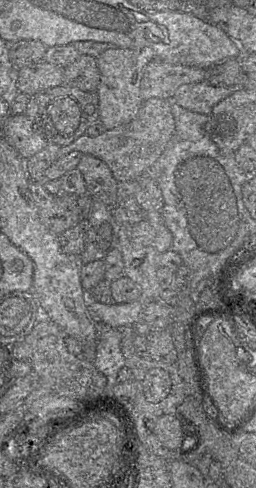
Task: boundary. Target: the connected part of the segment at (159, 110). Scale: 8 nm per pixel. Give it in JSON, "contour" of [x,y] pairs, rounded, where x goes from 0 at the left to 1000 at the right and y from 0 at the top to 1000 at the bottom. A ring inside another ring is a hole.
{"contour":[[[586,201],[563,207],[543,230],[508,250],[457,262],[414,266],[395,277],[371,281],[340,275],[313,279],[270,297],[238,299],[223,326],[281,309],[313,309],[324,316],[348,316],[406,330],[469,377],[516,377],[559,363],[566,350],[617,328],[684,270],[684,246],[672,234],[668,211],[672,205],[664,203]]]}

